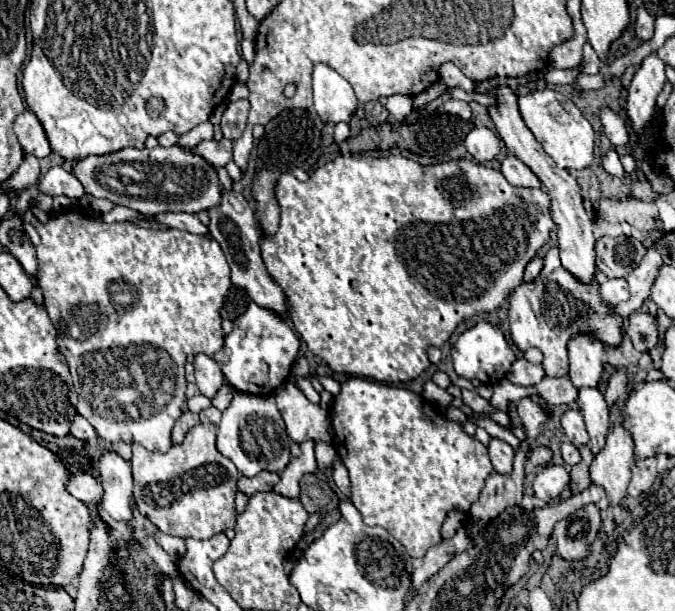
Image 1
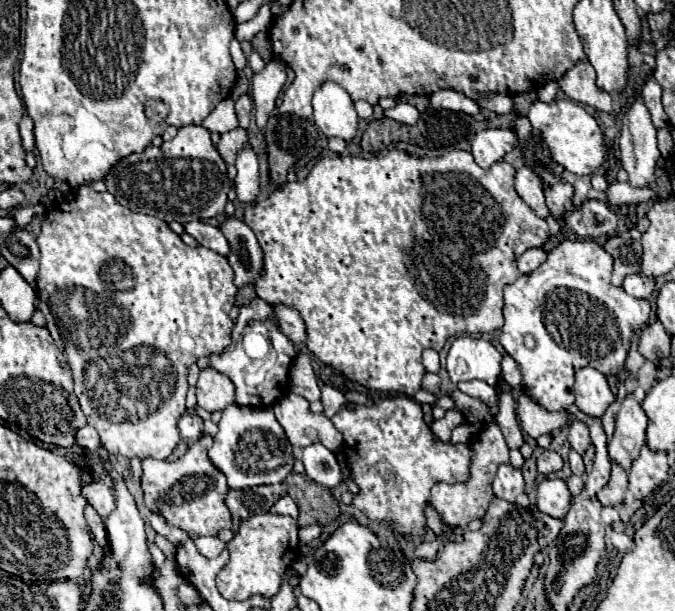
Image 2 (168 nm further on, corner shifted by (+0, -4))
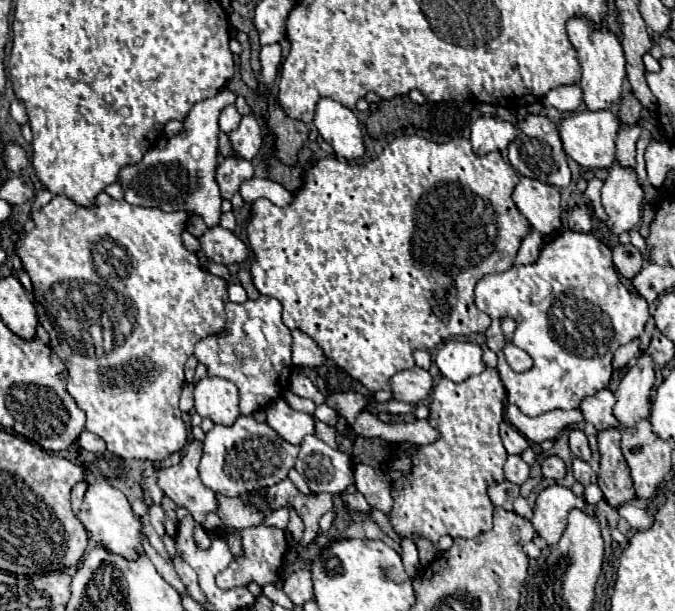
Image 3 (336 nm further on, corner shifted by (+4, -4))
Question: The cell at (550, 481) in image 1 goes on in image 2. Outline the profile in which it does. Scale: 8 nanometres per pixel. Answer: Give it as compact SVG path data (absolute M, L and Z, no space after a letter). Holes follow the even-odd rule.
M546 478L538 484L536 506L540 512L554 516L554 518L564 518L566 508L570 508L570 500L572 500L572 496L570 496L564 480Z

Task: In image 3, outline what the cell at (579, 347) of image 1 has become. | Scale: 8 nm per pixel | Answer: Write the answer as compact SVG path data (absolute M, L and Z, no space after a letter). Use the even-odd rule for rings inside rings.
M600 390L594 396L584 398L584 402L580 404L580 410L584 414L584 420L586 422L592 422L596 430L618 428L620 422L612 414L614 404L616 404L614 394L610 390Z

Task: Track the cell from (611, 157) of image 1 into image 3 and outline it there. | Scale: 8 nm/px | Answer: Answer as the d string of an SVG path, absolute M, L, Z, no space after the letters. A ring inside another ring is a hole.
M592 178L592 180L588 182L586 192L584 192L584 194L588 196L588 200L590 200L592 210L594 210L594 218L598 218L598 220L606 218L606 212L604 212L602 204L600 204L600 190L602 190L602 182L596 180L596 178Z

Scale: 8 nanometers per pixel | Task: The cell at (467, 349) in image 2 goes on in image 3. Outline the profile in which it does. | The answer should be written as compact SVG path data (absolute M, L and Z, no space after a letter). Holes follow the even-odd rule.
M448 340L436 354L436 364L440 372L452 382L464 382L486 370L482 362L482 348L472 342Z

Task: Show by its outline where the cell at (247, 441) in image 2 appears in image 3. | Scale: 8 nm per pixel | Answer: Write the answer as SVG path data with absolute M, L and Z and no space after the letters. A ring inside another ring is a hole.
M240 416L234 426L216 424L204 440L204 454L198 466L200 480L222 496L240 496L258 488L274 486L288 476L300 448L282 440L268 424L256 422L252 416ZM264 448L264 460L262 460Z

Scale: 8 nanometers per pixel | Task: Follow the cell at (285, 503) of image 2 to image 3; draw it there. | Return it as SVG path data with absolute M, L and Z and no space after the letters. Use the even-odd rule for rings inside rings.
M280 508L280 510L274 510L266 520L264 520L266 526L274 526L274 528L280 528L284 530L286 524L288 524L288 508Z

